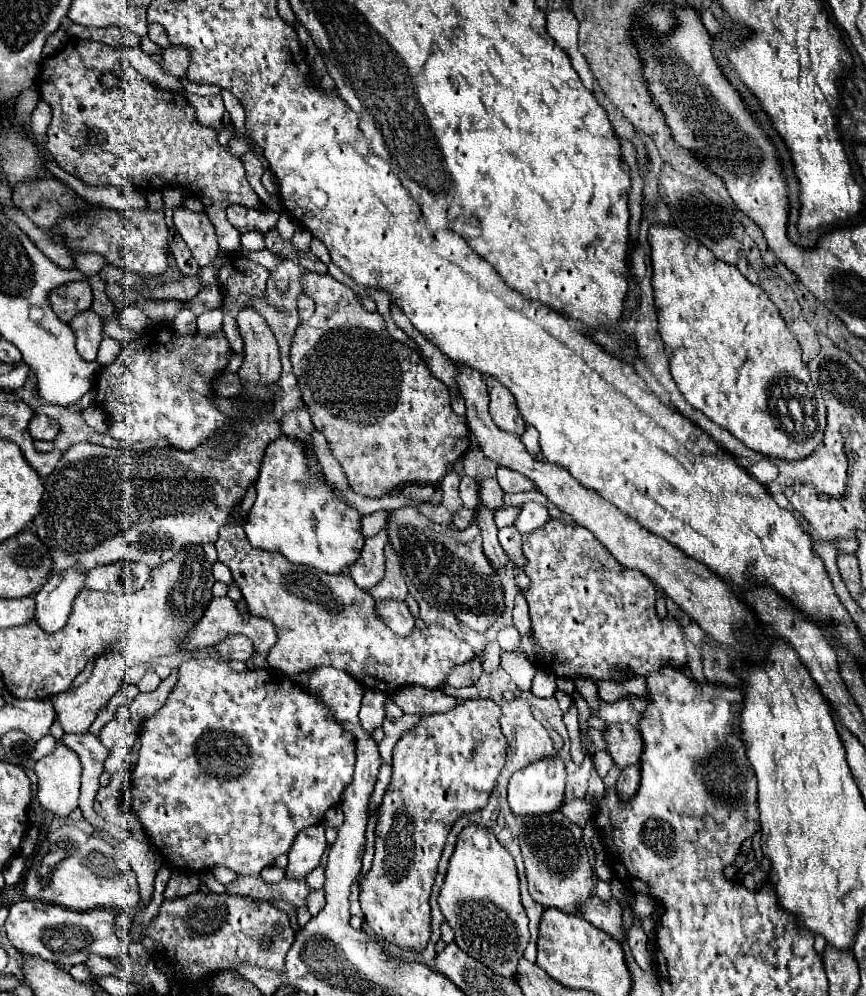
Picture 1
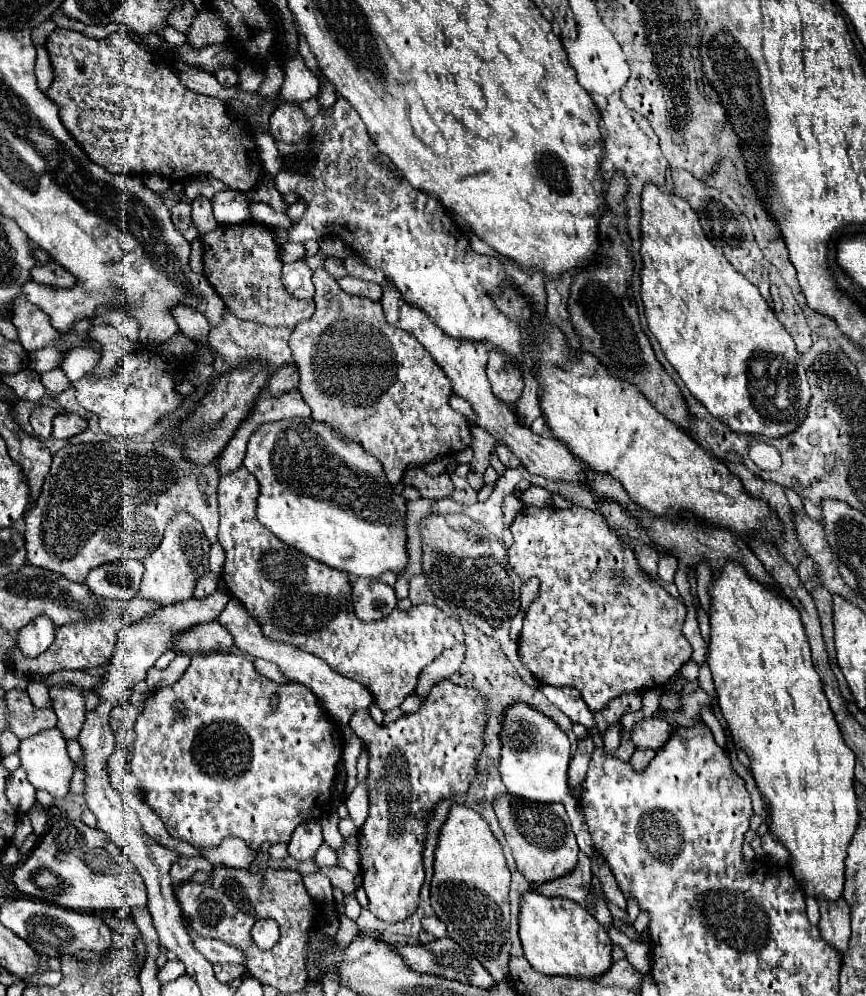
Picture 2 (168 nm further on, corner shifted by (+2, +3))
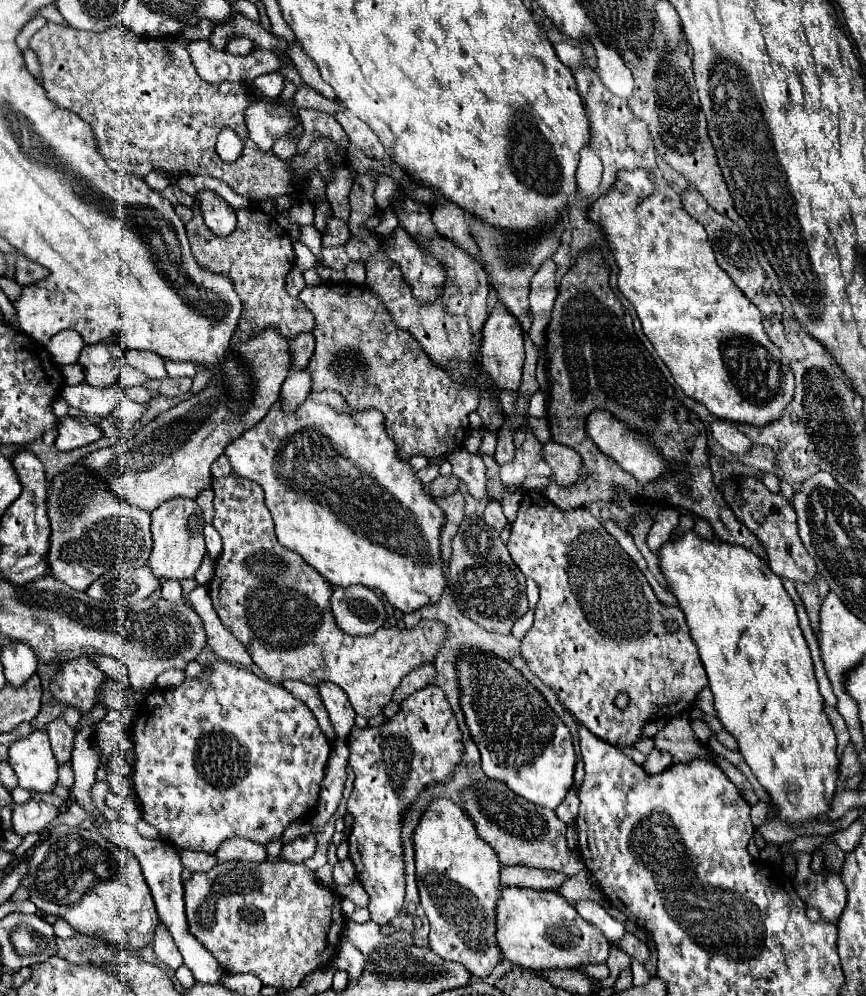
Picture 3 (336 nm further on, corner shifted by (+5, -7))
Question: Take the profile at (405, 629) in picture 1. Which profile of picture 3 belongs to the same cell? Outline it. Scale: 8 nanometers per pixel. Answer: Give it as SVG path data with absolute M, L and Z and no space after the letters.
M333 586L331 606L339 628L351 636L367 636L389 620L385 604L367 586Z

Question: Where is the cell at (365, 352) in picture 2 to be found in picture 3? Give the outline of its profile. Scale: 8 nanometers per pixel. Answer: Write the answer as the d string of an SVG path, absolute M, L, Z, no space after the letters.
M315 284L315 286L305 286L305 290L299 294L299 300L313 312L315 316L315 352L309 360L307 372L311 374L311 390L323 392L323 390L335 390L343 394L349 410L363 412L369 408L375 408L383 412L385 416L385 430L389 438L397 446L397 454L403 460L409 460L411 456L425 456L425 458L437 458L445 456L447 450L457 450L463 446L461 442L467 436L469 430L469 420L467 414L477 410L479 404L479 394L475 388L465 386L465 384L455 384L443 372L439 366L435 366L425 352L419 348L415 338L409 332L399 330L393 322L391 316L387 314L383 302L367 290L367 286L325 286L325 284Z

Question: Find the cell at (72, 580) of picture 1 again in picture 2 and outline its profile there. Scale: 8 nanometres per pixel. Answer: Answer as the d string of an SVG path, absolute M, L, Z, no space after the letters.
M44 616L34 618L28 626L24 626L16 636L16 646L24 656L36 658L42 654L54 640L54 628L52 622Z

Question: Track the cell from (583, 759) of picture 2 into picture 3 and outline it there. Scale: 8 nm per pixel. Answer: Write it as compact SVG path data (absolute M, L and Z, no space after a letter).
M571 786L571 790L567 792L563 804L559 804L559 808L555 810L555 814L557 814L567 826L573 826L573 824L575 824L575 818L577 818L577 812L579 812L579 798L577 798L577 790Z

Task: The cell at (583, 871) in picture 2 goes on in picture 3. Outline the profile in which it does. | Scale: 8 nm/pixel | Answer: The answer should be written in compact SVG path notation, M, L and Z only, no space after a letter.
M527 866L501 868L501 882L505 886L519 886L519 888L531 888L531 890L559 892L559 888L561 888L561 884L565 880L567 880L565 874L547 872L547 870L535 870L535 868L527 868Z

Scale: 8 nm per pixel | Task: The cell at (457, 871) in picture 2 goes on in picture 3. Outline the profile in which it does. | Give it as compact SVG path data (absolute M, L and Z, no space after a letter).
M437 798L429 804L413 840L421 906L431 922L431 950L445 960L465 964L477 978L487 978L501 958L493 924L501 894L495 850L477 836L471 818L445 798Z

